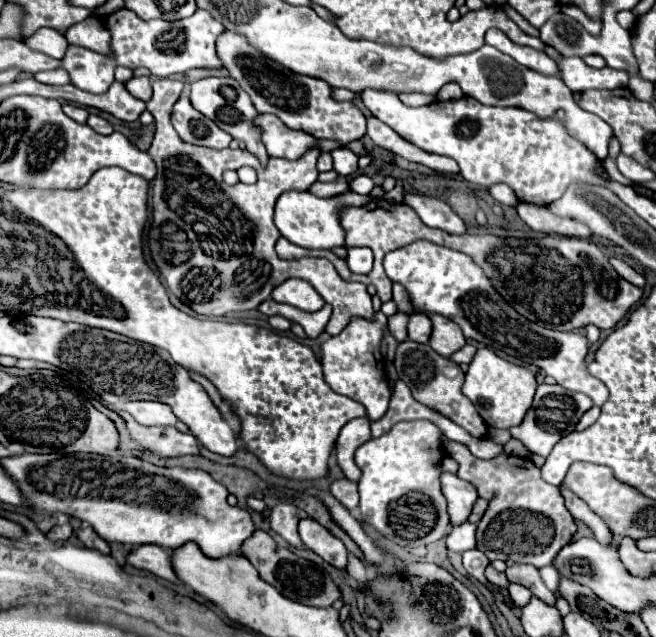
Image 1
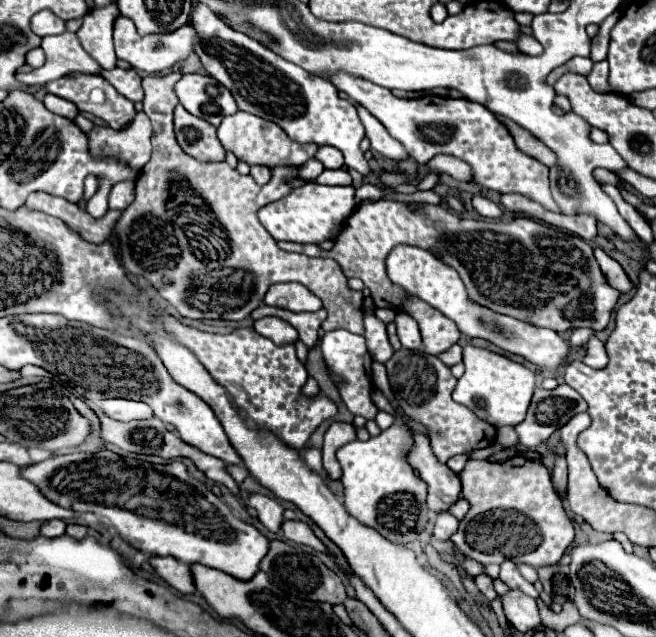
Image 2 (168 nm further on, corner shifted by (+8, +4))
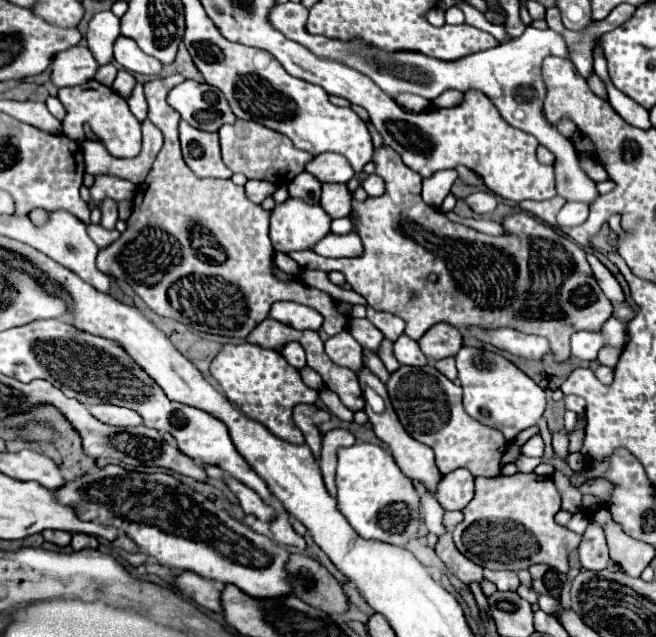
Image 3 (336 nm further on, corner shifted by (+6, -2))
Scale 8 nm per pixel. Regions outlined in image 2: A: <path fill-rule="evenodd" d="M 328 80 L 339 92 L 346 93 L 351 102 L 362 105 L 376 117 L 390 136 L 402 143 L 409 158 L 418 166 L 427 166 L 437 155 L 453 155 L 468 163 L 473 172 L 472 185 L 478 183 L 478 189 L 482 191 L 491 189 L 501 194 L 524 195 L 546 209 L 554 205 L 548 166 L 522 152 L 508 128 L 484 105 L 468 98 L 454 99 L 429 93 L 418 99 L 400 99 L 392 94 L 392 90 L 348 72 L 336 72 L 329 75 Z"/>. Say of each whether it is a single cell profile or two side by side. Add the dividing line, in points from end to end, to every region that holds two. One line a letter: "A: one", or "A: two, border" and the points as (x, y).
A: one

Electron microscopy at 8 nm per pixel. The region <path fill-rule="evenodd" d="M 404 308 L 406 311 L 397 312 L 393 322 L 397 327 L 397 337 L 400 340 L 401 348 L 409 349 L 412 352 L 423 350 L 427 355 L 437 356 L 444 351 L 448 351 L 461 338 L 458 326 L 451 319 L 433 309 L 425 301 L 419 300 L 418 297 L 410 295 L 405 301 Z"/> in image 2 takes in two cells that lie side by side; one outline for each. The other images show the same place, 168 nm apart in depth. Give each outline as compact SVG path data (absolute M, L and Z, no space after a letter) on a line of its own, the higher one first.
M409 296L404 306L407 314L416 321L422 336L423 352L440 355L457 344L461 337L458 326L440 311L433 309L418 297Z
M397 312L395 321L401 348L416 352L423 350L422 336L414 318L407 312Z

